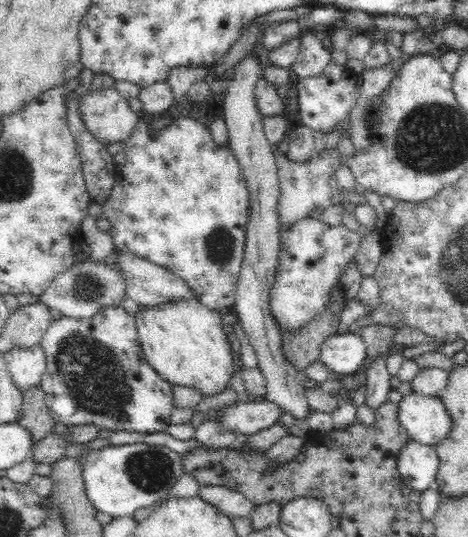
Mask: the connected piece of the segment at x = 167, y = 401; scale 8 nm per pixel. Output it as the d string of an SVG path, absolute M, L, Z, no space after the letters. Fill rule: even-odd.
M120 306L104 307L86 320L62 315L51 321L40 344L47 365L41 378L41 388L56 423L74 426L93 424L96 428L113 431L166 433L170 414L175 409L173 385L160 377L143 358L135 320L134 313Z

